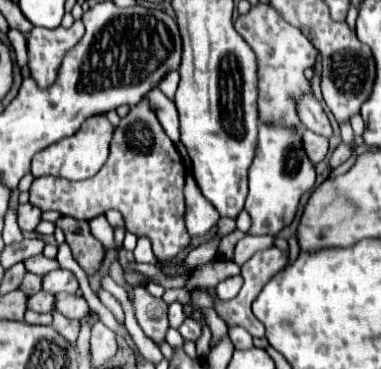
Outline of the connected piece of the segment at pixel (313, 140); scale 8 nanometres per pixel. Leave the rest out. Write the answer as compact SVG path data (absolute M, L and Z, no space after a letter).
M304 131L304 149L306 149L312 163L320 163L328 151L328 139L318 133Z

